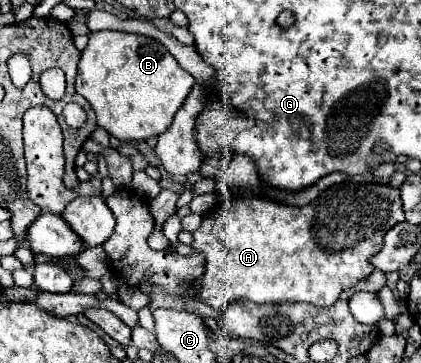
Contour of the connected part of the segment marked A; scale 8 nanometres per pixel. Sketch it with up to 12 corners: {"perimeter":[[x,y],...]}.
{"perimeter":[[398,187],[202,219],[198,297],[332,307],[404,221]]}

